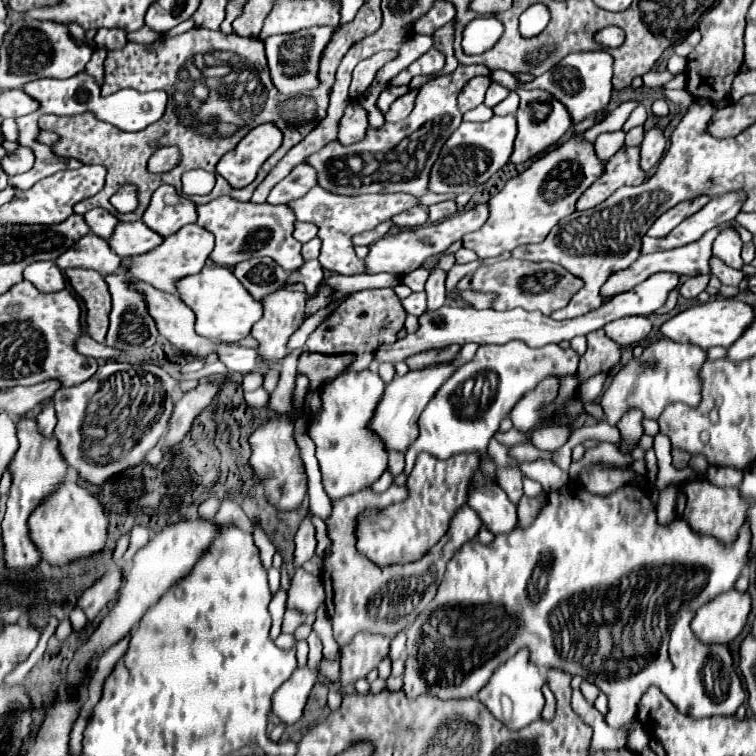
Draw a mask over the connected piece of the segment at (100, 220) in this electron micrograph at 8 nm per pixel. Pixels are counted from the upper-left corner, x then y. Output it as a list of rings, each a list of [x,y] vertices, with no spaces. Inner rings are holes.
[[[95,208],[95,210],[89,210],[85,214],[85,222],[87,222],[87,226],[91,228],[93,234],[107,240],[111,236],[115,224],[117,224],[117,218],[111,212],[103,210],[103,208]]]

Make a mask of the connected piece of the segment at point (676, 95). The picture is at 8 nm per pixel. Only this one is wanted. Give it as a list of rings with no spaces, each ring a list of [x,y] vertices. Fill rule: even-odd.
[[[679,89],[679,90],[664,90],[664,96],[674,102],[677,103],[682,111],[686,111],[691,104],[694,103],[693,98],[689,96],[689,93],[685,89]]]

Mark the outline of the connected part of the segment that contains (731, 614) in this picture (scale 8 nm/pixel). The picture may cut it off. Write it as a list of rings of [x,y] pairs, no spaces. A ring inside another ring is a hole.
[[[727,590],[699,608],[695,620],[691,622],[693,632],[699,640],[729,644],[745,628],[751,614],[751,594]]]

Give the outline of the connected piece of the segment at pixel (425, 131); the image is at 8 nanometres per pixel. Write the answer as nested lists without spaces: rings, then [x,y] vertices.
[[[457,66],[451,74],[433,76],[421,86],[413,112],[401,124],[383,124],[381,128],[367,126],[365,138],[343,146],[339,140],[327,142],[319,152],[307,156],[307,164],[317,170],[317,184],[333,194],[355,196],[371,192],[405,192],[411,196],[427,194],[427,176],[439,156],[445,140],[459,128],[461,112],[457,108],[457,94],[473,76],[489,76],[487,66]]]

